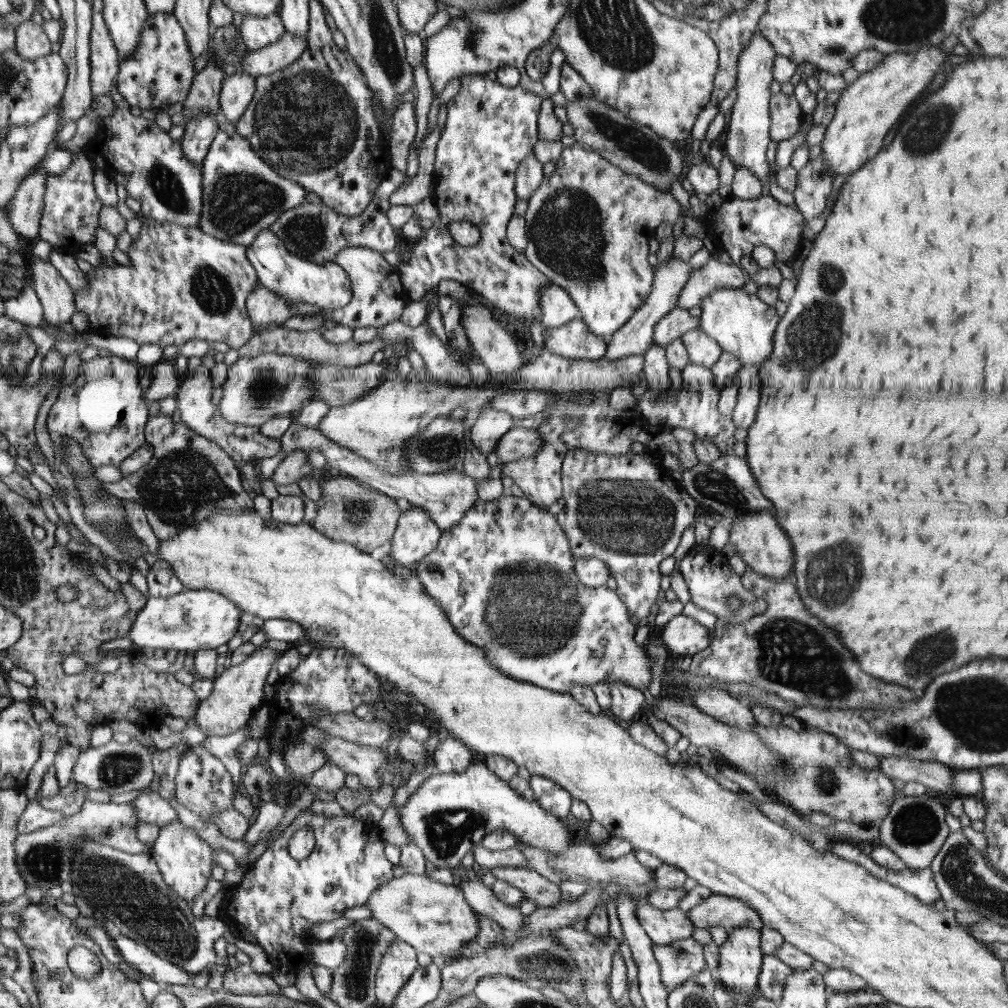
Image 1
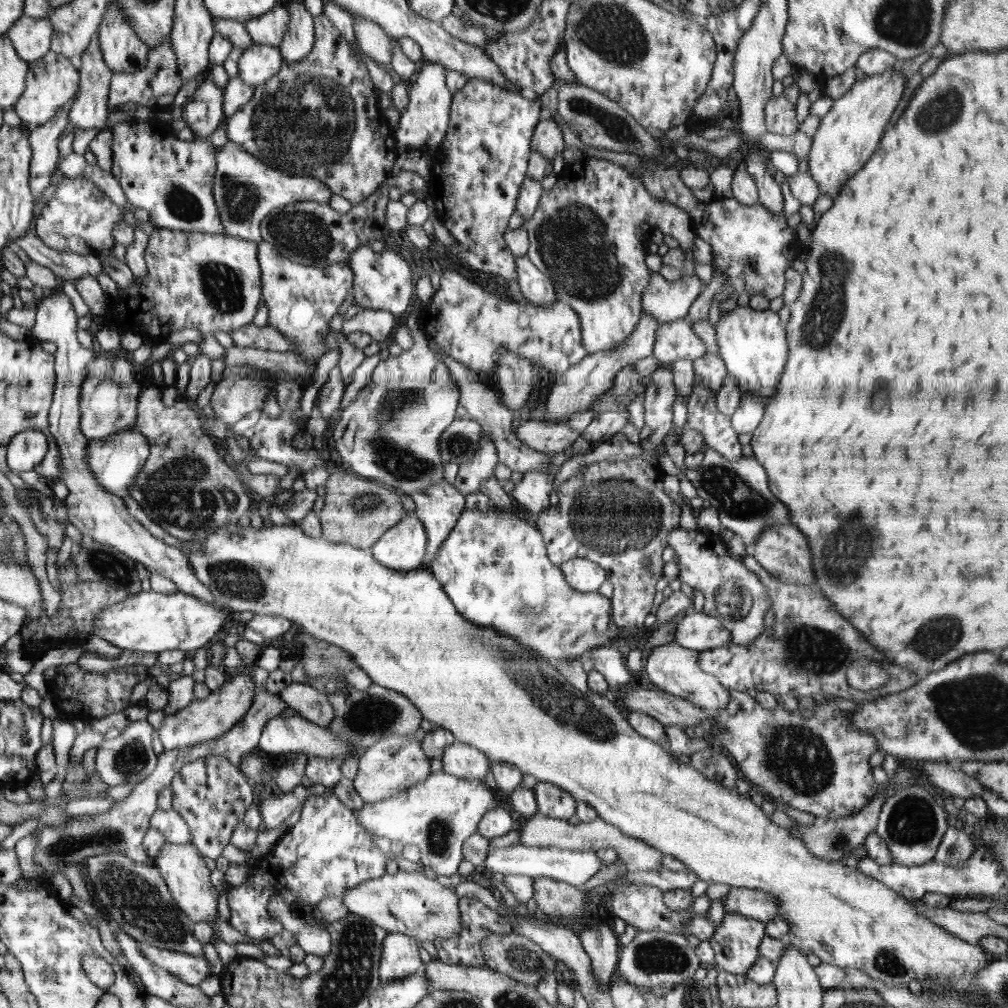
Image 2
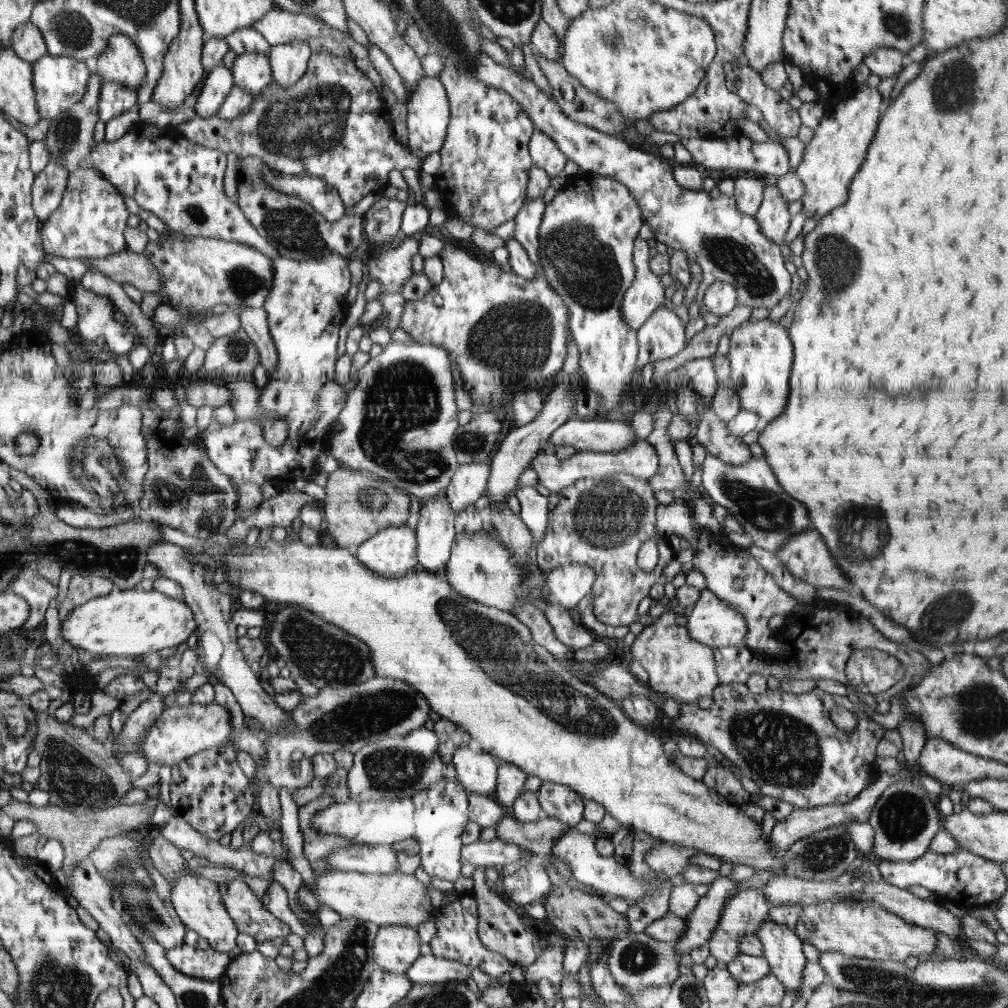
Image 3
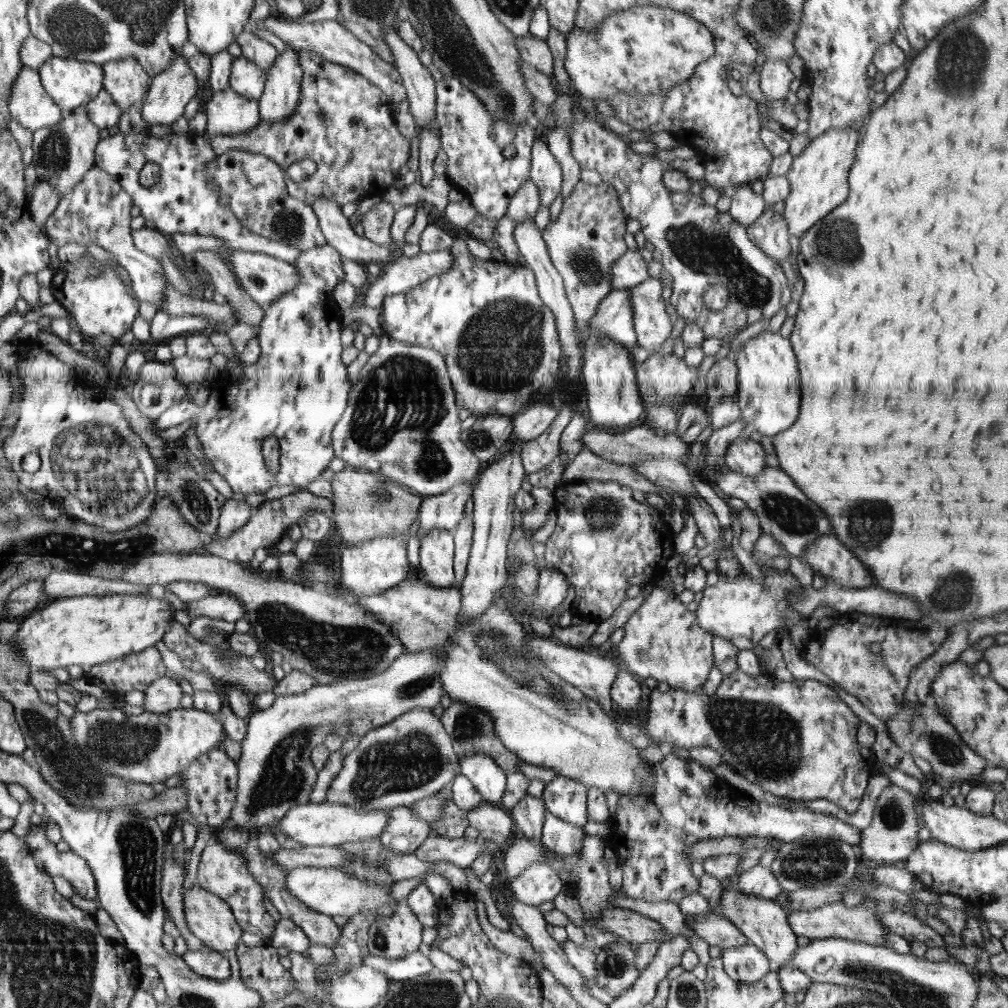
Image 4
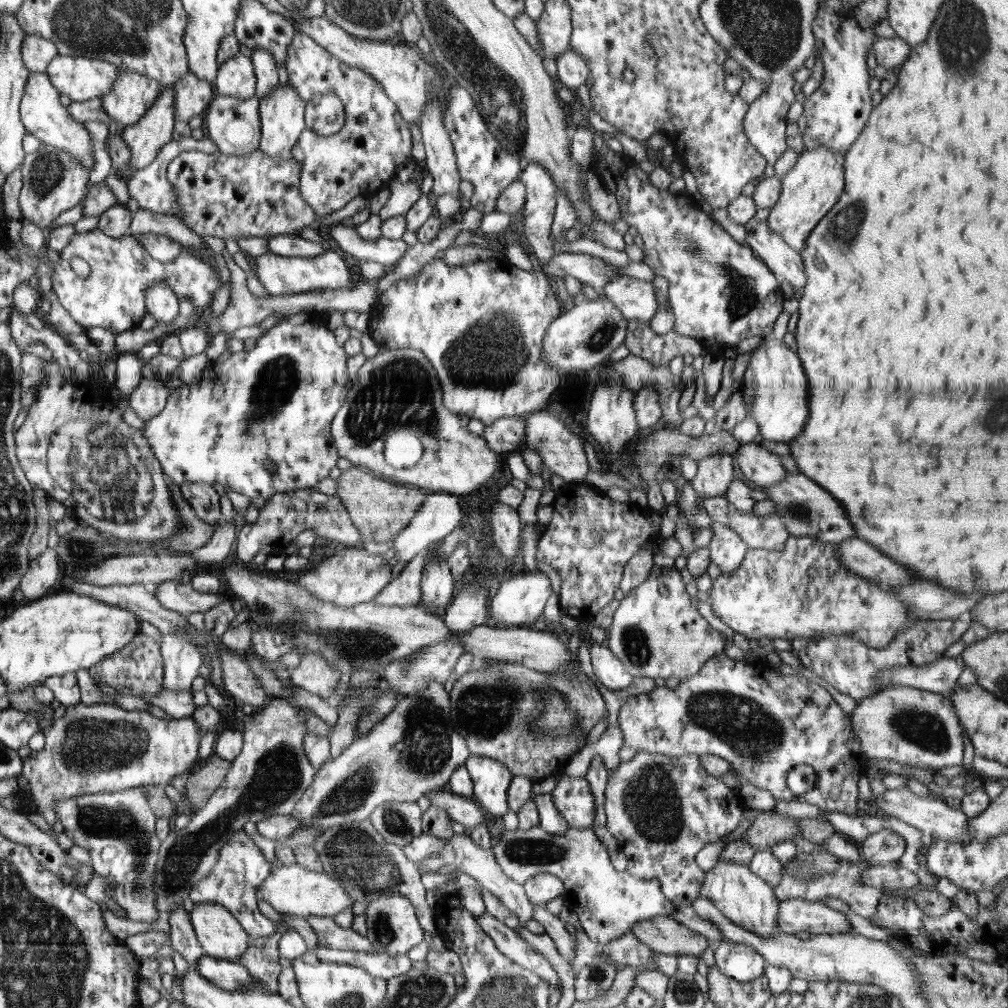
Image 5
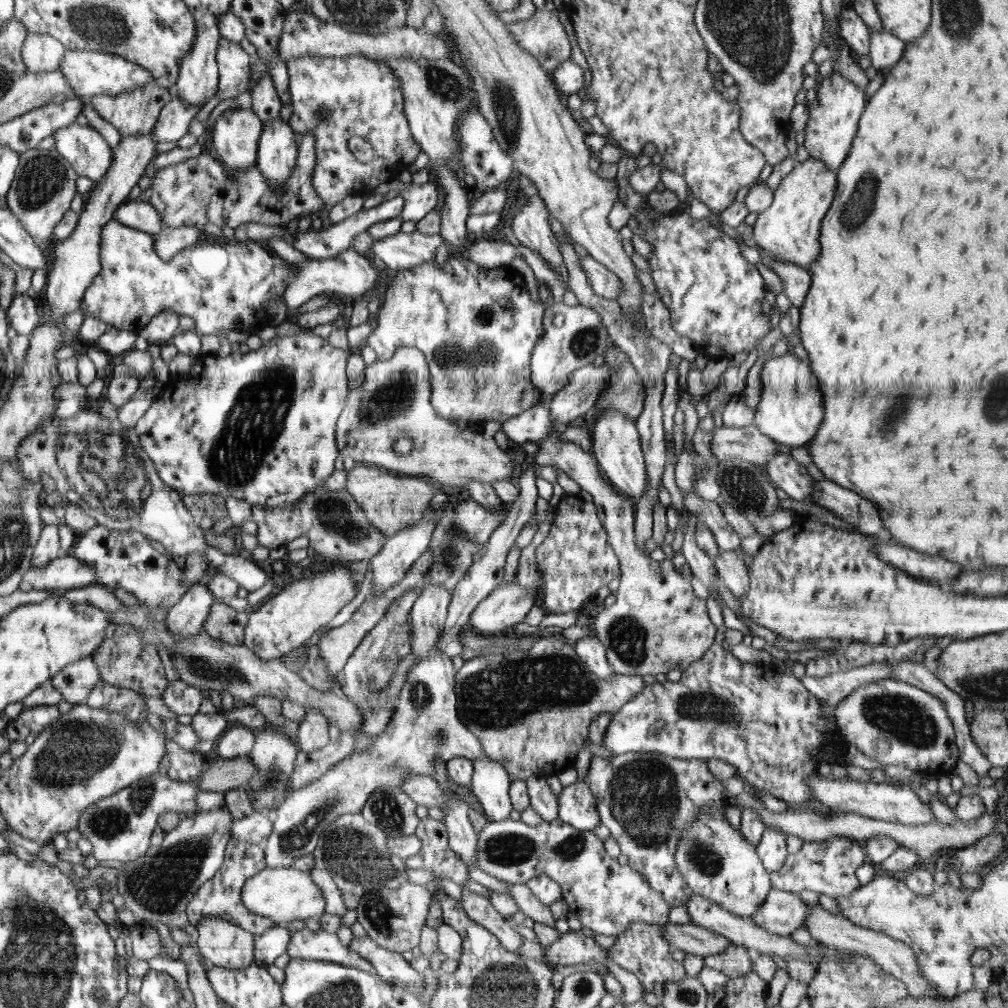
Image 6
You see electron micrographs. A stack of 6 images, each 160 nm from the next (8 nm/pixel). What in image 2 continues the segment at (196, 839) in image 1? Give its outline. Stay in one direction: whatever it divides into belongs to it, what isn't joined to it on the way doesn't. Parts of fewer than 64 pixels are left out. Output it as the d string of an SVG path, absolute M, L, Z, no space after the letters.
M165 841L165 845L154 858L154 865L160 869L173 899L177 901L178 908L194 923L208 922L212 926L213 920L218 916L218 892L210 882L210 870L206 868L200 854L192 841L188 844L172 844Z

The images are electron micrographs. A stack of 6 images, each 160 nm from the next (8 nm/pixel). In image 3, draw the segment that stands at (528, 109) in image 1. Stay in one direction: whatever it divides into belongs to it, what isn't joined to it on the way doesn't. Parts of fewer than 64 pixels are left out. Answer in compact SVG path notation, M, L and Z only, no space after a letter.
M446 66L438 78L450 102L450 122L445 142L439 150L442 164L438 172L433 174L435 190L442 196L446 206L458 214L460 223L468 222L474 227L491 231L515 218L527 197L529 171L533 165L529 143L536 130L534 123L510 94L478 82L473 76L462 74L454 67Z

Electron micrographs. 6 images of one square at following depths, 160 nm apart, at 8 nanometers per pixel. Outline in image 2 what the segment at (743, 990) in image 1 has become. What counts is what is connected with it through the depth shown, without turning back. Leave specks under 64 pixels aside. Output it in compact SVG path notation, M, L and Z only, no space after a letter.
M737 912L725 913L709 938L718 968L745 975L760 957L759 946L766 935L766 924L762 921Z

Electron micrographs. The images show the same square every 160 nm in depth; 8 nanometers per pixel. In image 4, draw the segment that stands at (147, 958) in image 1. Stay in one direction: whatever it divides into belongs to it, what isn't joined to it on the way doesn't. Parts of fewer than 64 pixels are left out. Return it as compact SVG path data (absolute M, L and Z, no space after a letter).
M202 947L200 950L188 949L182 958L194 972L214 980L226 980L230 976L230 962L225 953Z

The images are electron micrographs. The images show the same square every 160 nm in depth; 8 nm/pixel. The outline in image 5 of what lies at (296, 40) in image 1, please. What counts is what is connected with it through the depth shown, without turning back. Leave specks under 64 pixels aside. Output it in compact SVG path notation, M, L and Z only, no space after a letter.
M236 54L224 62L213 83L214 94L234 96L238 99L255 97L256 74L249 57Z

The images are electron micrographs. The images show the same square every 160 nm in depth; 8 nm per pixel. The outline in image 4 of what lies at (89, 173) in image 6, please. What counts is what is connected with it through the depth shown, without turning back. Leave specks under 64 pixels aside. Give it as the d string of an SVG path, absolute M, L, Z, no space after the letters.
M22 66L22 72L12 83L8 110L13 120L32 133L46 127L56 127L65 116L64 110L58 108L46 92L41 75L26 66Z

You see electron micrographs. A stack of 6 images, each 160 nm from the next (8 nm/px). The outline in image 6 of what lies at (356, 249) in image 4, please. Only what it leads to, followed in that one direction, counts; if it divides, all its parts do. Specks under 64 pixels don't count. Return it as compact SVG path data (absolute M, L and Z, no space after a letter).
M418 230L412 233L398 231L395 235L376 240L370 255L383 260L388 272L393 274L435 260L436 248L442 241L440 233L425 235Z

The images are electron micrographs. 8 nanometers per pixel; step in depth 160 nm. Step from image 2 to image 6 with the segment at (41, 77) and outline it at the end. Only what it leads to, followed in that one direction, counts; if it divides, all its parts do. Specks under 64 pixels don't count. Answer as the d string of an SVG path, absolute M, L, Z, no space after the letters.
M68 49L60 62L59 69L64 74L64 78L68 80L70 88L78 96L89 100L100 95L122 95L123 93L134 91L136 87L144 87L144 85L153 82L152 74L148 70L144 70L142 66L124 60L122 56L106 54L106 52L73 51Z

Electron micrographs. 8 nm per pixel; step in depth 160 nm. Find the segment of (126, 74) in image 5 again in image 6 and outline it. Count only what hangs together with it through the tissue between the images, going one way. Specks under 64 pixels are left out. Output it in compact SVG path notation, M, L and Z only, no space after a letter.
M154 82L144 85L144 87L136 87L134 91L122 95L100 95L91 99L92 108L98 112L102 119L112 124L121 137L148 135L156 127L162 108L165 108L165 105L172 100L171 89L158 87Z

